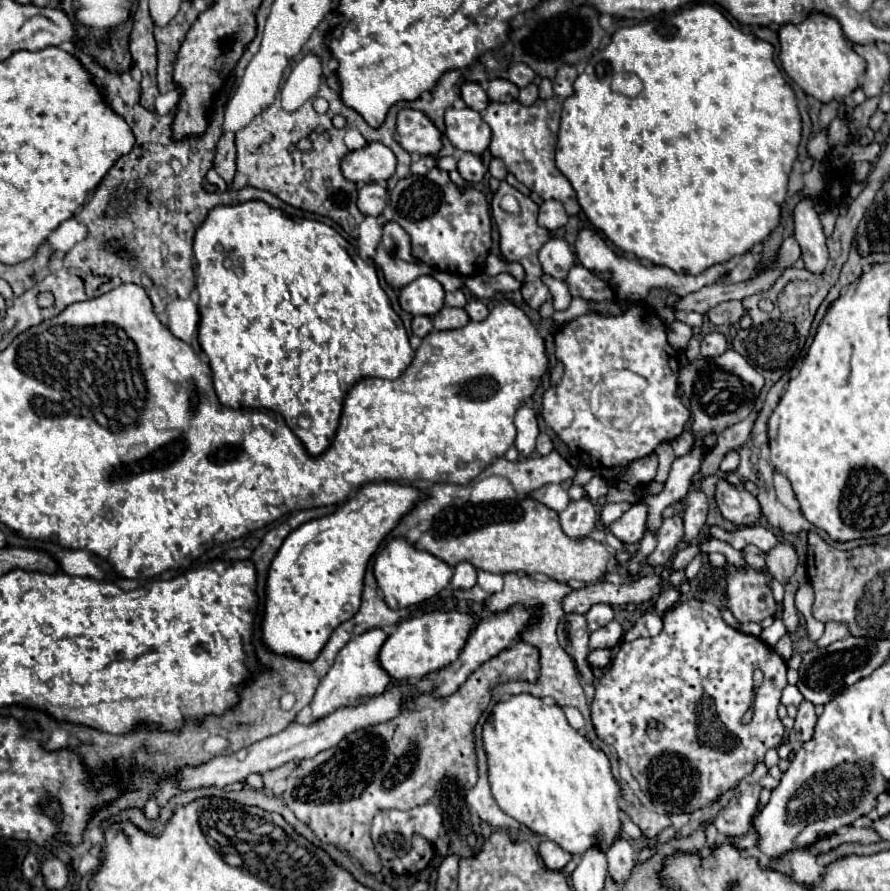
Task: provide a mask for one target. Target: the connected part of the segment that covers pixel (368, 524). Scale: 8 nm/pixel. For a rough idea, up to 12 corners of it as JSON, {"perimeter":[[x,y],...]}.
{"perimeter":[[364,485],[300,525],[266,585],[264,643],[304,661],[360,607],[422,493]]}

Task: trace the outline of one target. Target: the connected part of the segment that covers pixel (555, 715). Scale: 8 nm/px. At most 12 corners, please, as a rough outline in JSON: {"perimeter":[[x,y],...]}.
{"perimeter":[[530,693],[482,727],[498,807],[572,855],[620,835],[608,757]]}

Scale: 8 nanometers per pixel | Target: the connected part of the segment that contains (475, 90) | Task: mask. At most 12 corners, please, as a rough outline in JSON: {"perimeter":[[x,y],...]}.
{"perimeter":[[462,83],[460,95],[474,111],[490,103],[478,83]]}

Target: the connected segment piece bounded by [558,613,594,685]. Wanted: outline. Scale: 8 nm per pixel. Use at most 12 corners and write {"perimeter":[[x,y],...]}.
{"perimeter":[[566,613],[558,625],[560,645],[572,653],[582,681],[592,685],[586,661],[584,615]]}

